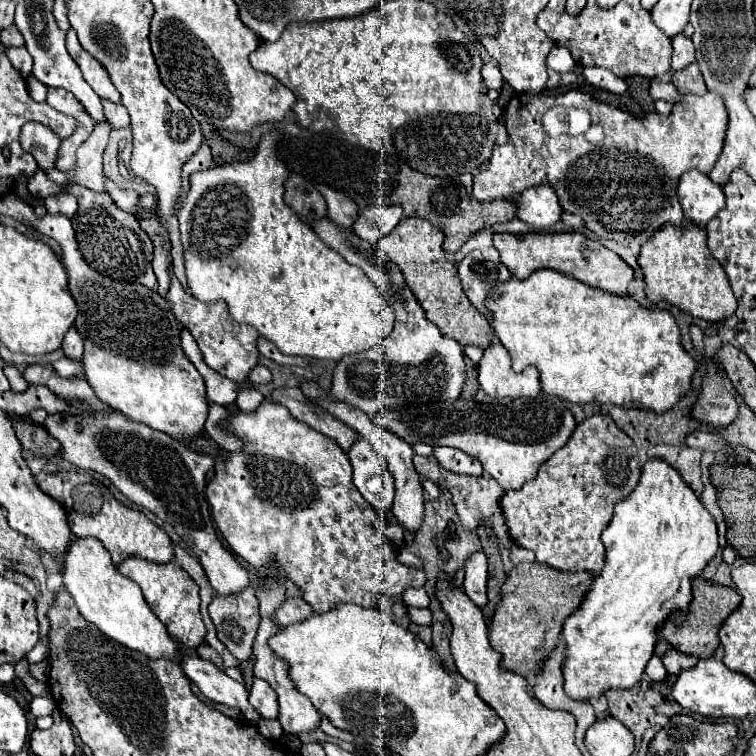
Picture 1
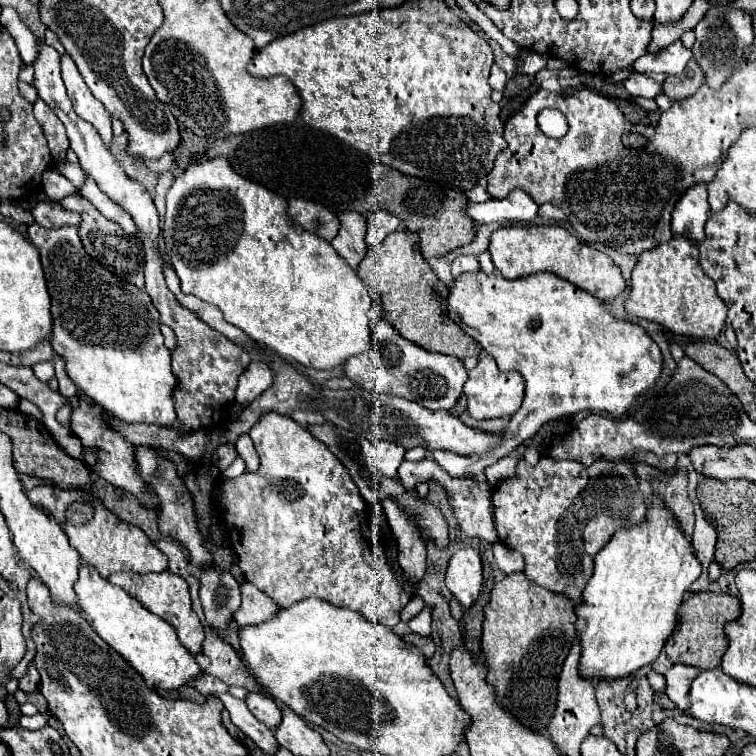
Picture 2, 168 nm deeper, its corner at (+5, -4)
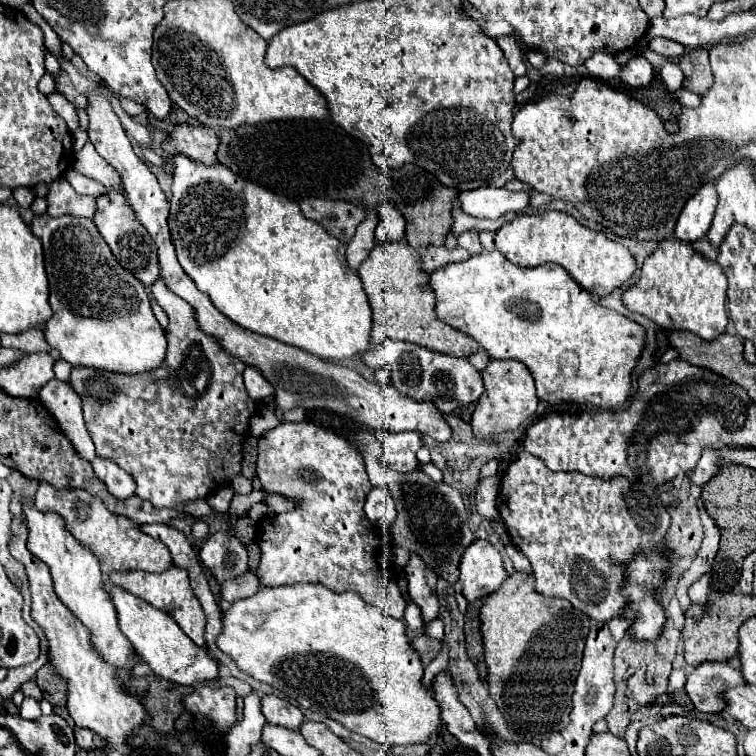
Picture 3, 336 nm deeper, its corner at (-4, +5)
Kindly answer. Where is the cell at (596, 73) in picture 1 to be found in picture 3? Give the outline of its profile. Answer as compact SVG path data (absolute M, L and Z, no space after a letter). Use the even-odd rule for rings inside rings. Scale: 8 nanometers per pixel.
M680 89L673 93L674 97L683 107L696 108L701 104L701 96L691 93L685 89Z

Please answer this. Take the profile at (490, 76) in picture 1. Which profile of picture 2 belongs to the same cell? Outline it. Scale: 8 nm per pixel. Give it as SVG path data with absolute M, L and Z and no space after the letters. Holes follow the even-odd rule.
M494 64L492 66L492 72L490 72L490 78L488 78L488 84L492 86L492 90L504 90L504 84L506 84L506 74L504 74L504 70L498 66L498 64Z

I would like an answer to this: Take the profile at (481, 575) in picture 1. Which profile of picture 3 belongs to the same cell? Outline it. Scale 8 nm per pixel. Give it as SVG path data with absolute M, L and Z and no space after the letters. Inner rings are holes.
M475 539L467 547L459 571L461 591L469 603L491 595L507 579L499 551L483 539Z

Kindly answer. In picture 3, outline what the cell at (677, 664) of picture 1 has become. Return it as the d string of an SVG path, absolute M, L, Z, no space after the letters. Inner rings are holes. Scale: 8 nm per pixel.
M703 663L687 679L687 693L701 713L721 713L725 709L723 693L735 685L745 685L743 673L729 663Z

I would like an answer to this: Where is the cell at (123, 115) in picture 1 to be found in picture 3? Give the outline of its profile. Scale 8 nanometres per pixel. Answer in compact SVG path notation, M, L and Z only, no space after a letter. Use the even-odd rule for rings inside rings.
M119 97L119 102L121 103L121 107L123 110L132 117L136 117L137 115L141 114L143 111L145 111L143 105L133 101L129 100L123 97Z

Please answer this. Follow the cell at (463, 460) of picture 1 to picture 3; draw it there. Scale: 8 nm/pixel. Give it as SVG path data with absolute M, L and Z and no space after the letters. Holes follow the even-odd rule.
M483 251L461 263L435 269L429 275L435 293L437 319L473 337L489 355L489 359L517 359L533 375L537 397L545 403L577 403L601 409L621 407L631 389L631 369L635 367L643 345L645 329L597 303L591 293L575 285L567 271L555 263L539 267L519 267L503 257L503 253Z

